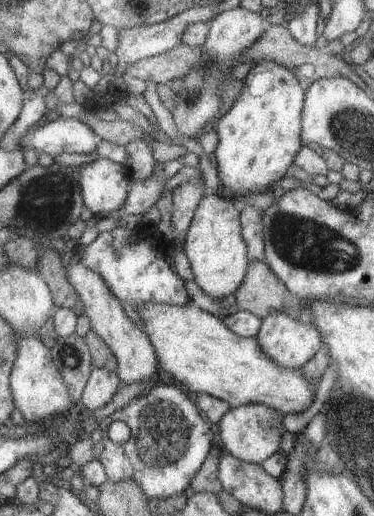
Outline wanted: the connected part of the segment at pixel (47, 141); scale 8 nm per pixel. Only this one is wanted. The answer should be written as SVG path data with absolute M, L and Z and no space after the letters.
M55 119L32 127L21 138L21 149L46 152L55 157L62 152L92 154L100 141L90 127L76 119Z

